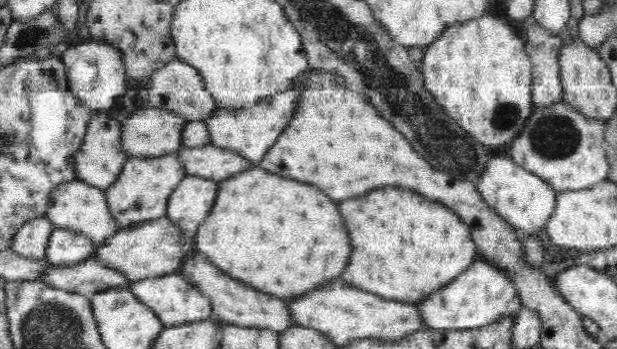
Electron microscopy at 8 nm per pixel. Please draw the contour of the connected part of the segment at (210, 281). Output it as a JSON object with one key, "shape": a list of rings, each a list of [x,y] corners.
{"shape":[[[197,251],[190,254],[176,271],[189,279],[198,291],[209,296],[212,306],[211,315],[220,323],[277,332],[288,330],[294,325],[289,304],[284,299],[262,293],[252,286],[231,278],[218,270],[218,267],[212,267],[212,262]]]}

